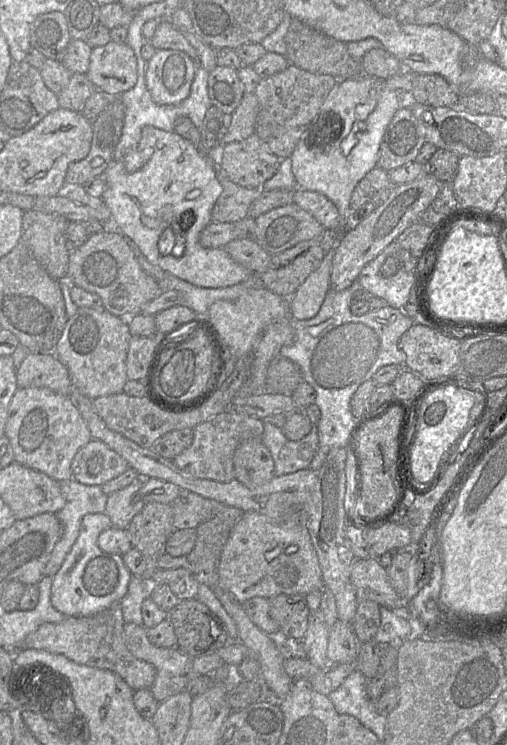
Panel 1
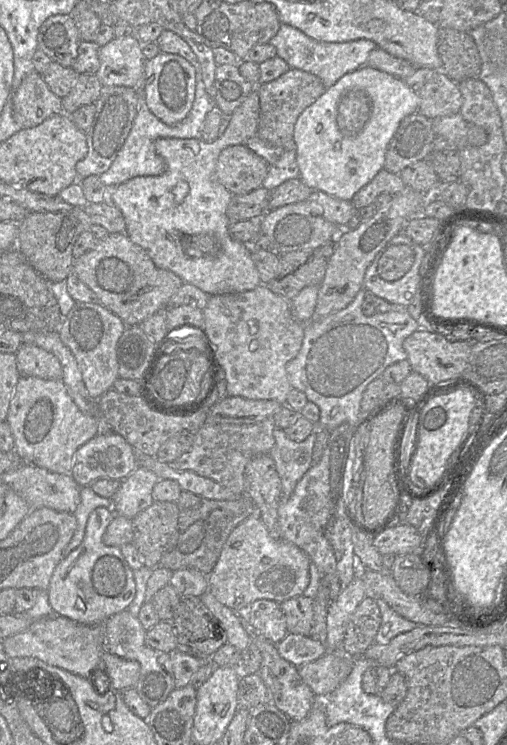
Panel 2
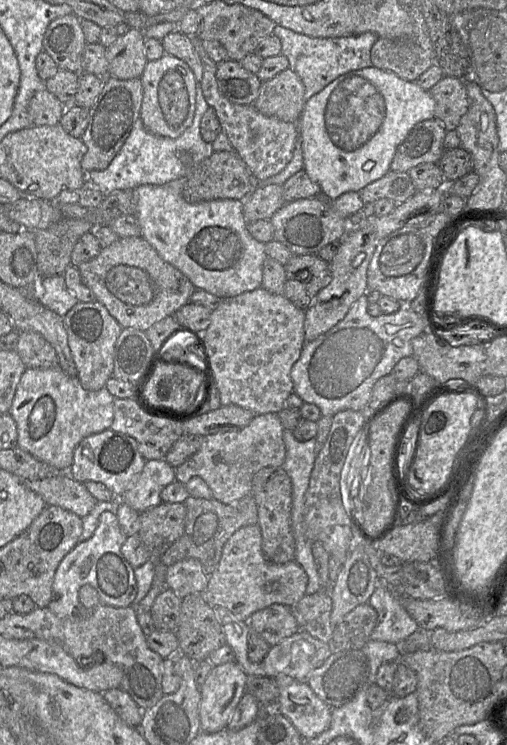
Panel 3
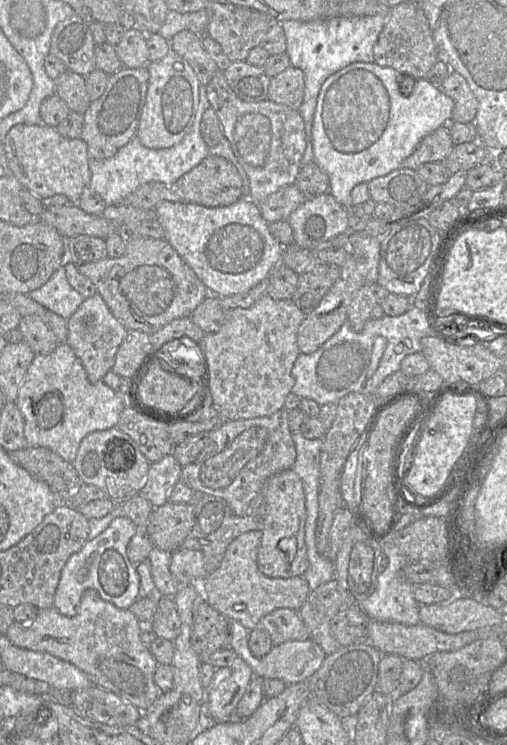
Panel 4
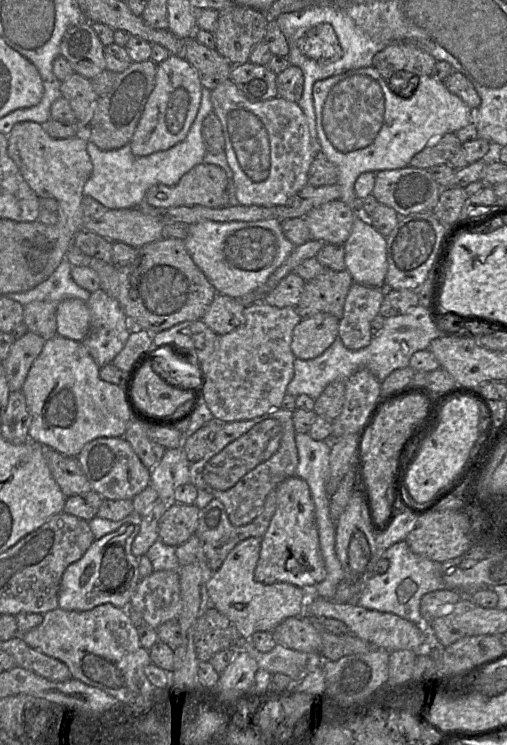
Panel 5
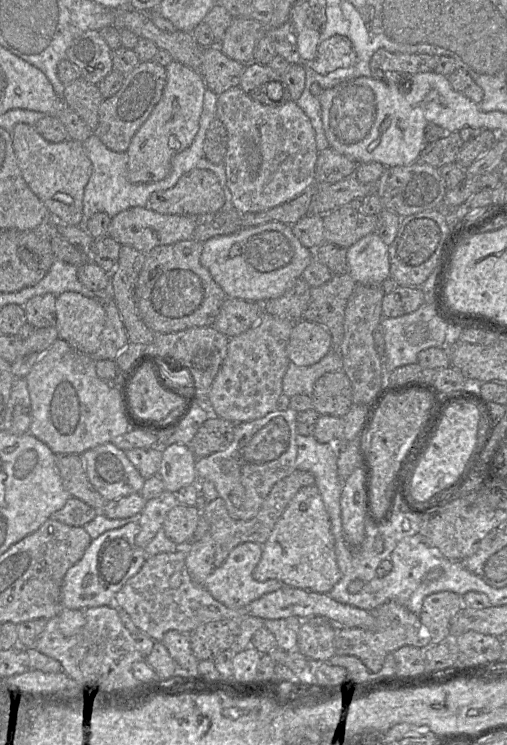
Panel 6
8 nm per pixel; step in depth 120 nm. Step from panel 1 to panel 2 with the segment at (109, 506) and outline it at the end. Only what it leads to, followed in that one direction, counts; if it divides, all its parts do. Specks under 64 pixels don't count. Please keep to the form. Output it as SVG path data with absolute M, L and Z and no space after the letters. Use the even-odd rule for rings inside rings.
M137 467L122 480L119 490L112 498L115 514L133 519L151 506L154 502L153 488L159 480L152 471Z

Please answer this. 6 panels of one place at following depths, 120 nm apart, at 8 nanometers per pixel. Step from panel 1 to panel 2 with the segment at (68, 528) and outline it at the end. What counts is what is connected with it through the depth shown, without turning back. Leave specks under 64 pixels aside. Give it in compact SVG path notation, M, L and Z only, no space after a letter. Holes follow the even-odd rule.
M83 486L80 489L80 503L73 513L77 521L75 533L69 542L66 552L73 551L78 547L85 536L85 530L90 514L97 508L113 507L112 499L107 499L97 495L90 486Z

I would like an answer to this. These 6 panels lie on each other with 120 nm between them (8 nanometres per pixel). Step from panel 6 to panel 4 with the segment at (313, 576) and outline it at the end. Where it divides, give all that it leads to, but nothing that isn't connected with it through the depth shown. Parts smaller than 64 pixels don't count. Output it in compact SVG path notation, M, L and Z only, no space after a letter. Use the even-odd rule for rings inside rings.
M292 469L281 471L264 484L266 518L257 555L258 569L269 578L303 576L307 567L305 544L306 504L301 478Z

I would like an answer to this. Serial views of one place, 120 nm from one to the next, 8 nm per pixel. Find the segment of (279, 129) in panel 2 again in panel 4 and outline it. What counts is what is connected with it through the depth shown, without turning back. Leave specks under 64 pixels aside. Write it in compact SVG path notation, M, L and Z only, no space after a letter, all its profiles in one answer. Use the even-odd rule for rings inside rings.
M291 65L272 77L268 88L268 100L299 110L304 99L304 74Z

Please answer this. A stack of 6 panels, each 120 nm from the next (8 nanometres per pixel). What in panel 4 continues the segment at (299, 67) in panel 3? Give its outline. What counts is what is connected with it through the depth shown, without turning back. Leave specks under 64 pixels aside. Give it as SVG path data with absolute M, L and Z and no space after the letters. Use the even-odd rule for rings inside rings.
M387 11L381 12L373 16L362 17L338 17L315 21L296 21L284 20L279 22L286 36L286 54L290 59L292 67L299 68L304 74L304 99L299 108L299 112L304 122L304 132L307 135L307 141L312 138L312 124L317 104L317 97L325 80L337 71L347 67L352 63L373 63L374 62L374 46L378 37L387 21Z

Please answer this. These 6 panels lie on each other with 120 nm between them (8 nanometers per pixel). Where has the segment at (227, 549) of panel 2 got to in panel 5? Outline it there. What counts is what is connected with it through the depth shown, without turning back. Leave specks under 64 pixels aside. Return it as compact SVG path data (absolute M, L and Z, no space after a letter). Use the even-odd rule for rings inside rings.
M250 537L238 543L227 555L222 566L214 571L207 583L211 607L225 615L236 626L242 641L256 632L272 632L289 617L305 613L310 591L288 583L263 584L255 579L261 538Z

